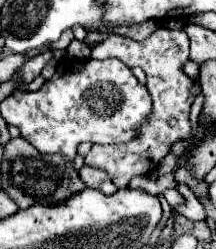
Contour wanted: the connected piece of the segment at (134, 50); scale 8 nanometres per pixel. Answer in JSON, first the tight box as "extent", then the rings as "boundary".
{"extent":[84,29,194,189],"boundary":[[[156,29],[148,39],[134,41],[128,37],[112,35],[104,43],[92,49],[92,59],[110,59],[118,57],[126,65],[142,67],[148,83],[146,89],[152,95],[152,111],[146,121],[140,125],[138,135],[128,143],[114,143],[114,145],[92,145],[90,153],[86,155],[84,163],[88,167],[98,167],[106,171],[112,183],[122,189],[130,183],[134,175],[146,175],[168,155],[172,143],[190,137],[190,105],[192,93],[190,87],[194,85],[192,79],[182,71],[182,65],[188,61],[190,53],[190,39],[182,29]]]}

